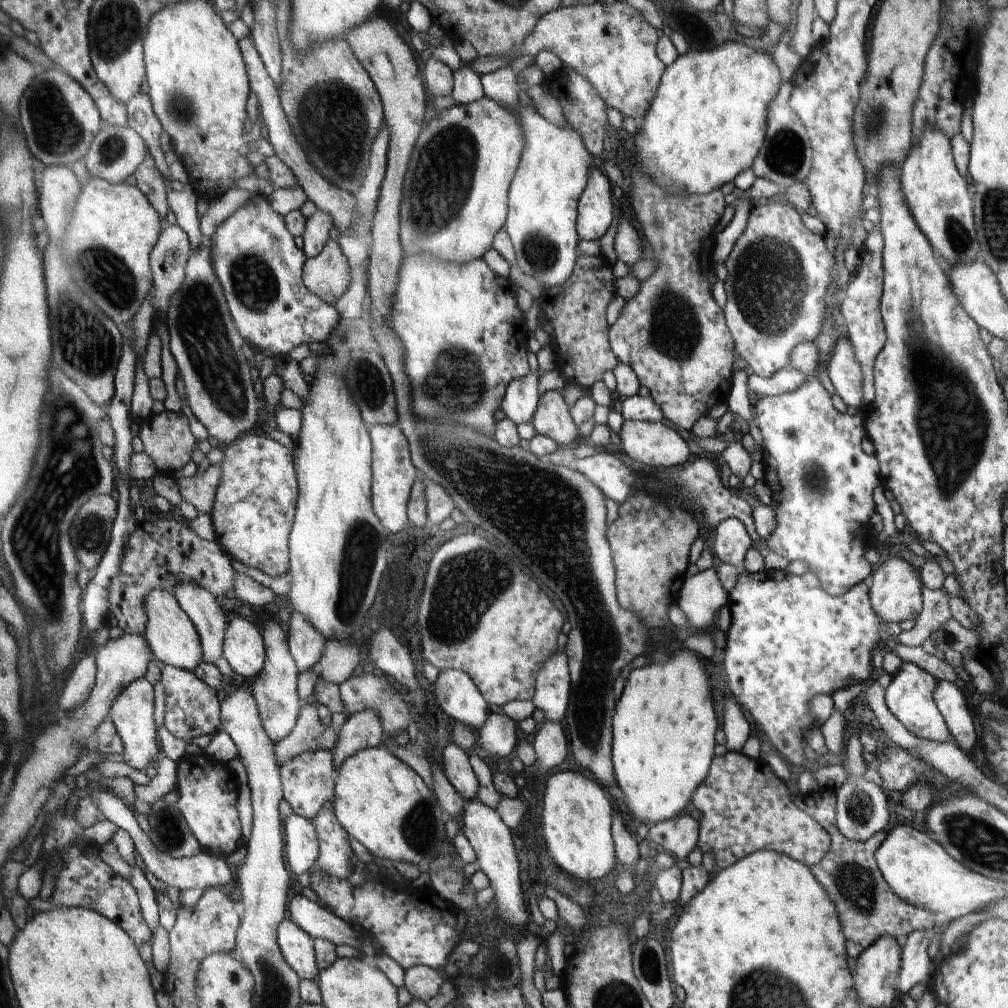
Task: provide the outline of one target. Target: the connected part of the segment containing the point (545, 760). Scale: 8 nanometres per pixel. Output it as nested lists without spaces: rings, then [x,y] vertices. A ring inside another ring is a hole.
[[[546,719],[532,745],[537,758],[536,764],[541,764],[542,771],[560,766],[568,756],[568,744],[566,744],[566,736],[562,732],[560,721]]]

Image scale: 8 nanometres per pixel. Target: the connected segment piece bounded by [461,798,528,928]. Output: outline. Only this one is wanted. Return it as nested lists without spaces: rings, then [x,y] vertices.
[[[479,798],[466,801],[463,806],[463,828],[462,834],[469,838],[471,845],[474,847],[477,862],[484,874],[490,880],[490,886],[495,891],[494,900],[497,902],[499,915],[508,919],[515,928],[515,924],[522,926],[526,924],[526,908],[522,900],[522,890],[520,890],[520,870],[518,870],[518,860],[516,860],[516,850],[512,846],[512,832],[508,826],[502,822],[498,816],[498,811],[492,810],[486,804],[482,803]]]

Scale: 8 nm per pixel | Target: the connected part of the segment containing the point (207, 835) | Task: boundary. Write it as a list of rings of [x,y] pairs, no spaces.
[[[205,753],[184,754],[176,763],[176,790],[179,794],[176,805],[190,832],[197,838],[204,852],[223,858],[230,856],[242,842],[241,820],[238,820],[236,810],[241,784],[238,784],[236,778],[232,778],[234,770]]]

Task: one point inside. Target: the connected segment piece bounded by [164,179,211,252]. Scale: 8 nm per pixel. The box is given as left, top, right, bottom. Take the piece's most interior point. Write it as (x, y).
(183, 203)

